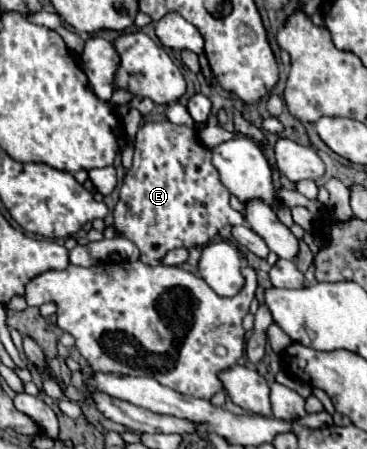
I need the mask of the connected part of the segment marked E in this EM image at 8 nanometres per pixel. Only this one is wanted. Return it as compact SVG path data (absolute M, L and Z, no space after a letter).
M170 121L144 123L136 135L134 163L126 171L120 199L114 207L114 229L120 237L130 239L140 249L140 261L146 265L158 265L162 257L176 247L204 247L208 245L222 227L242 223L244 217L232 211L228 189L220 183L218 171L212 165L212 153L200 143L194 129L186 125L174 125Z

